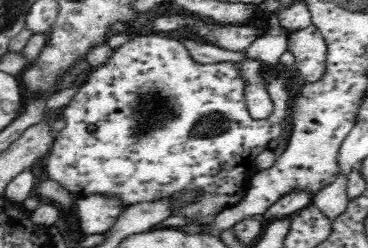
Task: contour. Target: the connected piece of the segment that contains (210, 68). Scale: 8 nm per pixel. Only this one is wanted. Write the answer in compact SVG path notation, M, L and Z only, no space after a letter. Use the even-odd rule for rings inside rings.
M140 35L134 36L129 41L120 45L113 52L113 56L103 66L93 69L87 81L79 88L74 98L63 108L63 116L66 118L66 126L57 133L57 138L52 144L52 150L46 157L46 174L48 179L60 184L64 190L74 195L76 200L89 197L116 197L122 202L124 208L145 204L145 202L159 202L178 199L185 193L200 192L196 196L196 201L190 201L190 204L184 206L174 206L170 208L170 217L182 217L192 221L194 225L207 225L212 223L215 217L225 209L235 206L242 202L246 197L249 183L253 178L252 174L258 171L256 167L256 157L263 151L268 149L268 143L282 134L282 126L286 124L286 115L289 112L288 102L290 102L290 89L297 87L298 80L290 75L289 77L277 77L272 82L266 82L268 85L268 93L273 102L272 112L264 118L252 118L244 96L244 83L239 77L238 71L235 69L234 62L223 62L217 64L199 64L196 63L191 54L188 53L184 43L178 39L169 36ZM87 124L95 124L98 129L97 133L88 133L86 131Z

